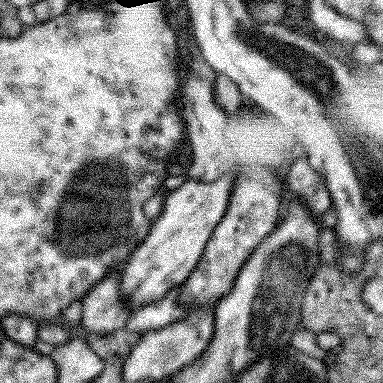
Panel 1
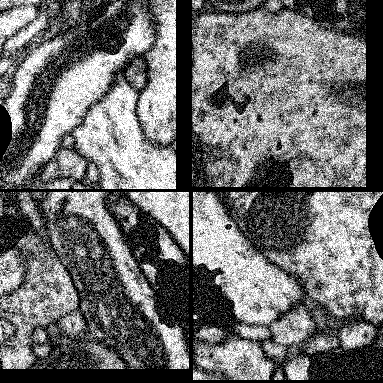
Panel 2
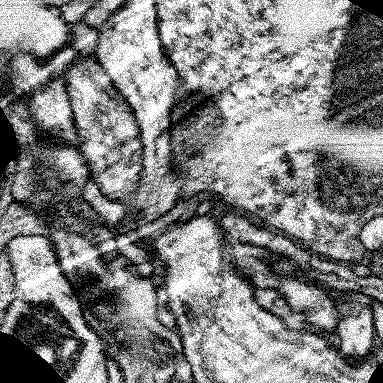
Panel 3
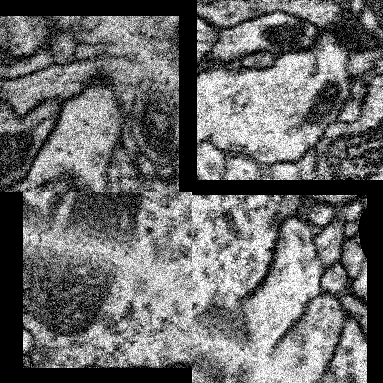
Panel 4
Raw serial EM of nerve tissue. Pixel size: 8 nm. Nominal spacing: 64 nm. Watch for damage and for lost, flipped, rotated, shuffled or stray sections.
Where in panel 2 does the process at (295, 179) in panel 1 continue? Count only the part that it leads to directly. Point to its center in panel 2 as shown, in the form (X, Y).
(68, 163)

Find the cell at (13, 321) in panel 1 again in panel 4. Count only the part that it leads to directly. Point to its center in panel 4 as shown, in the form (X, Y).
(320, 215)

